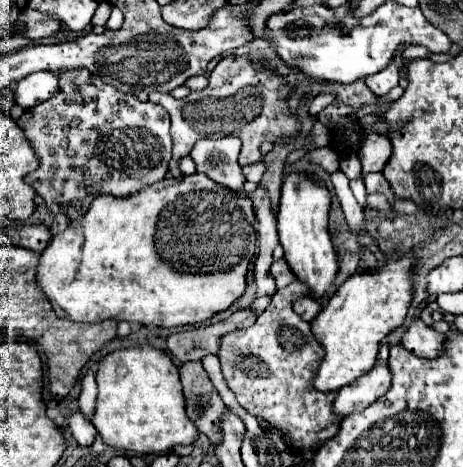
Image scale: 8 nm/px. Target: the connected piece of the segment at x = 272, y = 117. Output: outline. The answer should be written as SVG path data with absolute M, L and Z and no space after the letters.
M250 54L224 56L212 70L210 84L200 92L190 92L186 98L176 100L164 92L152 92L150 100L164 106L172 118L170 134L174 142L174 154L170 162L170 174L174 178L182 176L178 170L178 160L188 156L200 138L238 136L242 140L238 158L240 166L260 162L260 144L264 140L270 140L272 144L294 142L294 138L300 136L300 122L298 114L288 108L290 92L292 90L282 80L282 76L266 66L264 58L254 58Z

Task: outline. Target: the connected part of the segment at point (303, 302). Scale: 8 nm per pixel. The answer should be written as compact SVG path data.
M300 298L300 302L296 302L296 314L300 314L306 322L312 322L318 312L320 312L322 304L316 298Z

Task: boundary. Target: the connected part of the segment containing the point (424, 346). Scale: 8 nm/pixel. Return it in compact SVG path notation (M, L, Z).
M414 320L404 334L402 346L420 358L436 358L438 354L442 354L444 342L444 334L436 332L434 328L428 328L422 320Z

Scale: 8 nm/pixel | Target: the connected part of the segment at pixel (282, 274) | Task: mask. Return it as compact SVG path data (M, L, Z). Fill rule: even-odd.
M282 258L282 260L276 260L276 262L272 264L270 272L272 272L272 276L274 276L278 288L284 288L284 286L288 286L290 282L296 280L296 276L292 274L292 270L290 270L290 266L286 264L284 258Z

